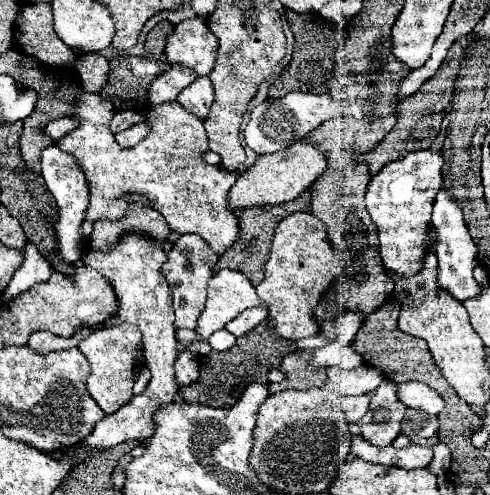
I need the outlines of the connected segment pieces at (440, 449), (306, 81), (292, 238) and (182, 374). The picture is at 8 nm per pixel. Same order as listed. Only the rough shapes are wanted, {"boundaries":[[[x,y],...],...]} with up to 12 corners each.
{"boundaries":[[[439,442],[433,446],[435,458],[427,466],[441,476],[451,466],[449,448]],[[285,10],[293,58],[269,84],[287,92],[329,92],[345,32],[317,16]],[[311,212],[275,228],[257,296],[289,340],[319,332],[313,308],[339,254]],[[189,350],[175,362],[177,384],[187,386],[199,378],[199,366]]]}

